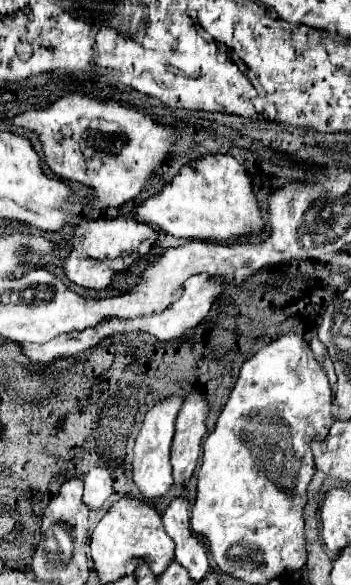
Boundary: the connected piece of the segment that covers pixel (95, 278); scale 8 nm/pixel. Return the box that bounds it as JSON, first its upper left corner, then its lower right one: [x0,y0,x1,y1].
[64,216,156,290]

